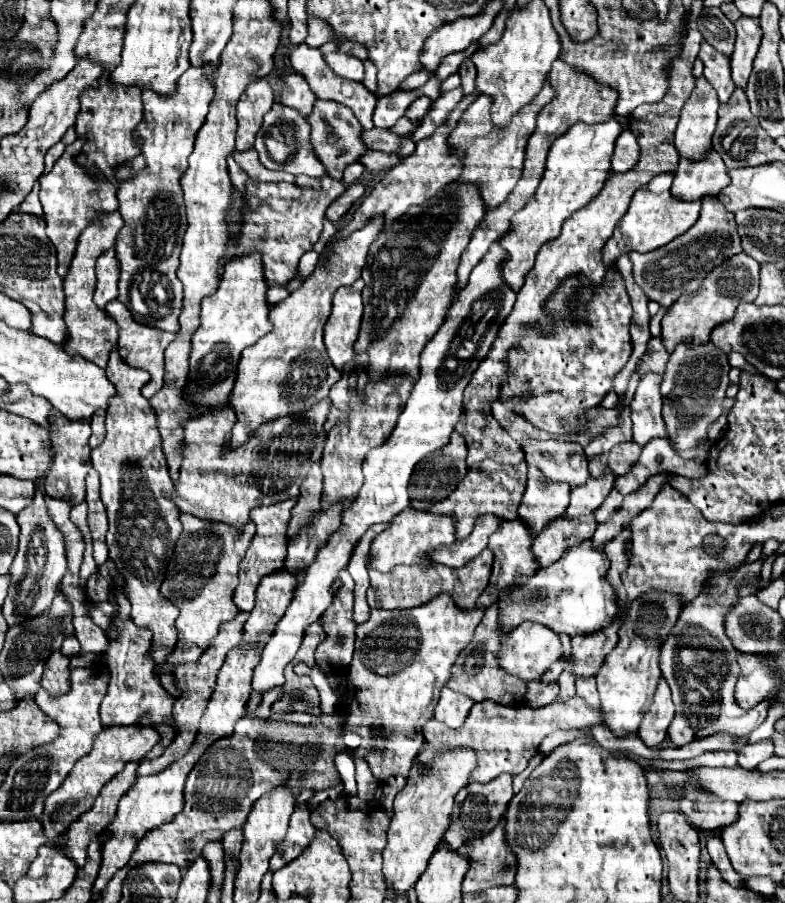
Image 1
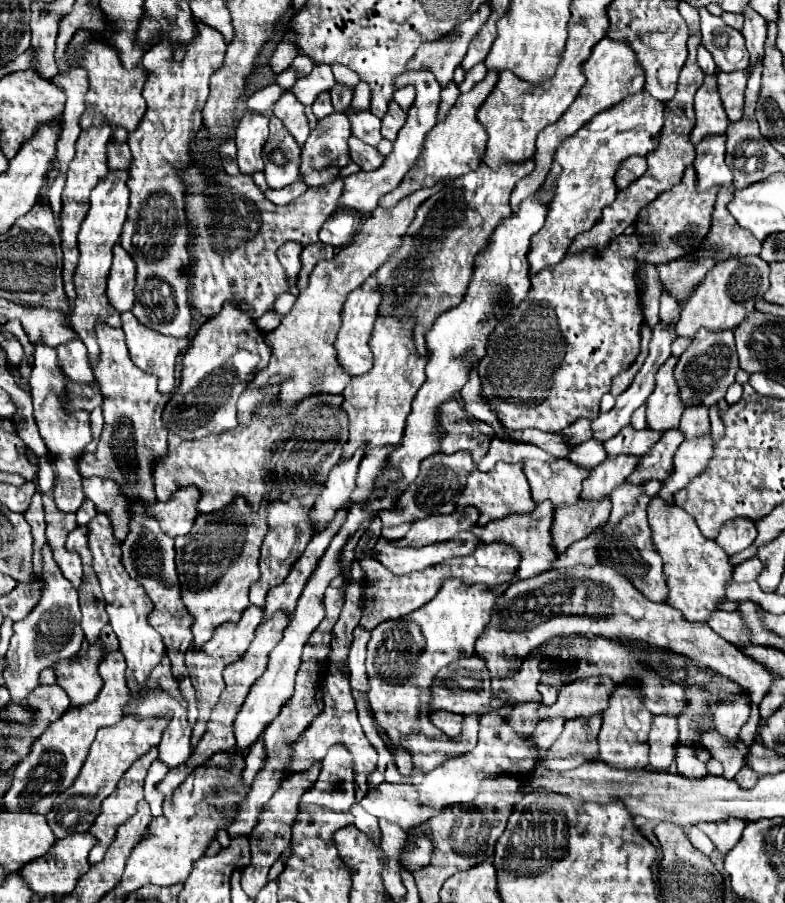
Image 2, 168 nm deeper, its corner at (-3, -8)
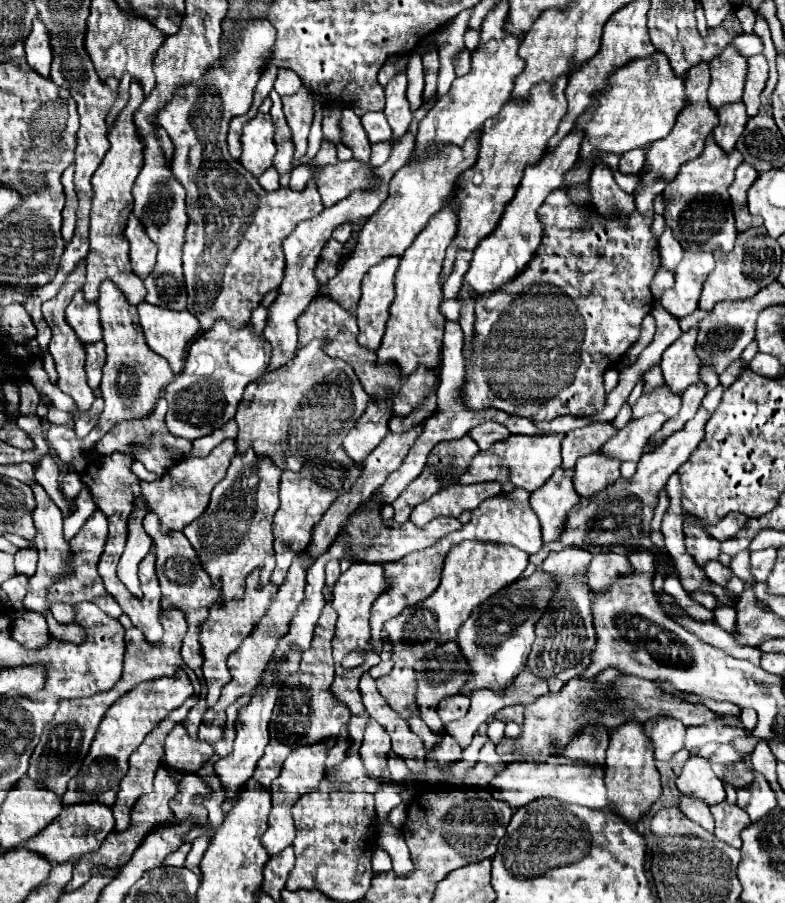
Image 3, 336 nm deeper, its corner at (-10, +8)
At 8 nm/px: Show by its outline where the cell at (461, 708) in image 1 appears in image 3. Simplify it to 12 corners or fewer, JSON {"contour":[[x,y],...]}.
{"contour":[[456,694],[438,704],[442,724],[466,716],[470,698]]}

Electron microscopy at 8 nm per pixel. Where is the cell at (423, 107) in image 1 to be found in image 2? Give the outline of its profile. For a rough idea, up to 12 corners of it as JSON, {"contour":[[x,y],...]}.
{"contour":[[407,70],[417,98],[381,168],[345,178],[341,208],[371,214],[419,158],[437,124],[441,86]]}

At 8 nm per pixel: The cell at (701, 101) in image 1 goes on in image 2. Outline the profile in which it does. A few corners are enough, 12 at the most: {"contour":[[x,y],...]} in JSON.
{"contour":[[715,76],[695,94],[697,124],[689,142],[699,144],[727,130]]}

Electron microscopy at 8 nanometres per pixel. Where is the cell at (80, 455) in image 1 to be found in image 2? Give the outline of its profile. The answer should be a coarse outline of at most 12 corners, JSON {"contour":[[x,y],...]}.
{"contour":[[35,348],[35,422],[55,466],[77,466],[93,440],[89,414],[65,416],[55,348]]}

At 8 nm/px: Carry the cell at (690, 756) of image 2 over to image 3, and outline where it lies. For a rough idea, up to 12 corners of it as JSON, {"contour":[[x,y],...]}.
{"contour":[[692,756],[676,788],[708,806],[726,798],[710,762]]}

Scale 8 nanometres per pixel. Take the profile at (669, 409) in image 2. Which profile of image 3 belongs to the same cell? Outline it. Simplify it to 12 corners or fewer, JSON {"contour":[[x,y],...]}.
{"contour":[[698,326],[662,354],[672,392],[694,384],[704,362],[696,356]]}

